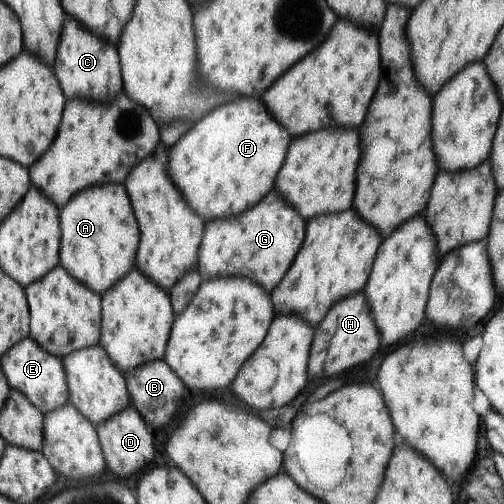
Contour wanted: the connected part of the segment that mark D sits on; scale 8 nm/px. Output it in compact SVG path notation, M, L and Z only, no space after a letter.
M133 406L120 410L118 414L108 418L100 426L95 426L95 429L106 461L108 474L112 470L118 476L130 476L154 458L152 428L144 422L140 413Z

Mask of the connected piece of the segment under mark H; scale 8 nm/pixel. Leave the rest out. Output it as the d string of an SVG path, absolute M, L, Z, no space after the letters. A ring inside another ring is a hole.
M364 292L350 294L348 298L342 298L324 316L324 320L314 330L314 342L310 350L310 364L308 372L314 378L324 376L336 376L346 372L350 366L364 364L370 360L380 348L380 332L376 330L376 322L372 318L372 310L368 306L368 300Z

